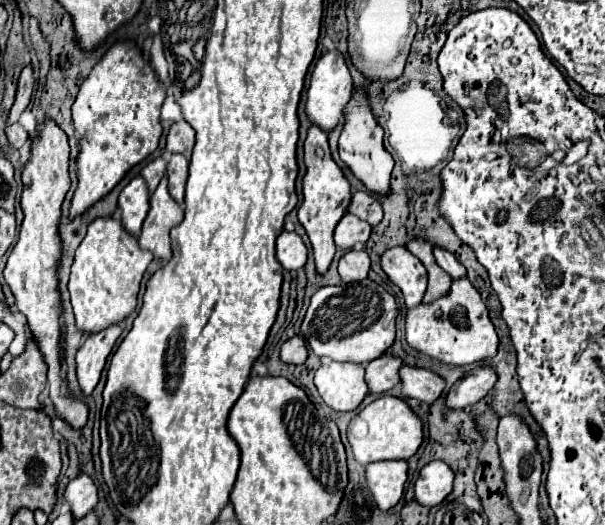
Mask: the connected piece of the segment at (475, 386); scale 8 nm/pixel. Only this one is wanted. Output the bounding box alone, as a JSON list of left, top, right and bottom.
[446,367,496,409]

